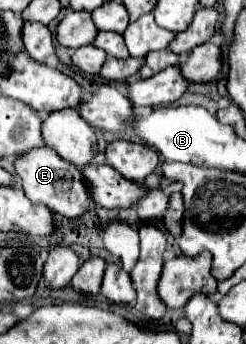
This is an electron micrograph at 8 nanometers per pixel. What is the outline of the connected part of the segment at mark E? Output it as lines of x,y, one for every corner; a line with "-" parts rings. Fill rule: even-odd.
50,147
32,149
24,155
20,155
16,159
16,175
20,177
24,193
30,201
34,201
36,205
46,205
50,211
54,211
58,215
64,215
68,219
78,219
78,217
90,213
94,207
94,203
88,195
88,187
82,181
80,169
76,165
70,165
62,157
58,157
58,153
54,153
54,149
50,149

